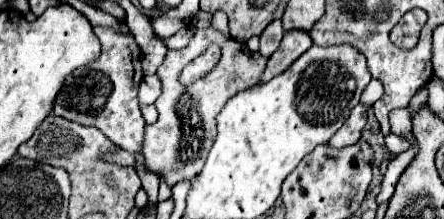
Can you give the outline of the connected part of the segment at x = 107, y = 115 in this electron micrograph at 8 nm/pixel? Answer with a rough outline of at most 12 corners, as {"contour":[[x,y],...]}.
{"contour":[[93,27],[101,57],[75,69],[53,113],[99,127],[137,157],[149,201],[159,177],[141,165],[145,119],[133,37]]}

